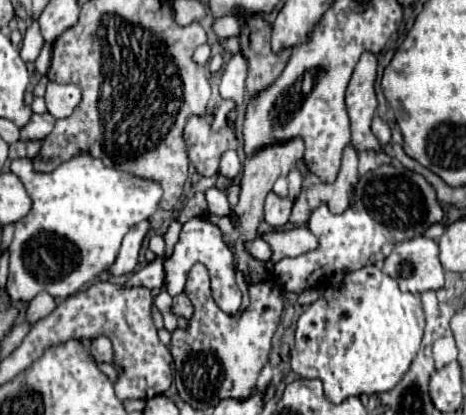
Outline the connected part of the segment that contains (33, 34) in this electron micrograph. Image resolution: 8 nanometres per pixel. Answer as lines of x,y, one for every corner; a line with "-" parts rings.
33,19
25,37
23,37
23,43
21,43
21,59
27,63
27,61
35,61
39,51
43,47
43,37
41,37
41,31
39,31
39,21

